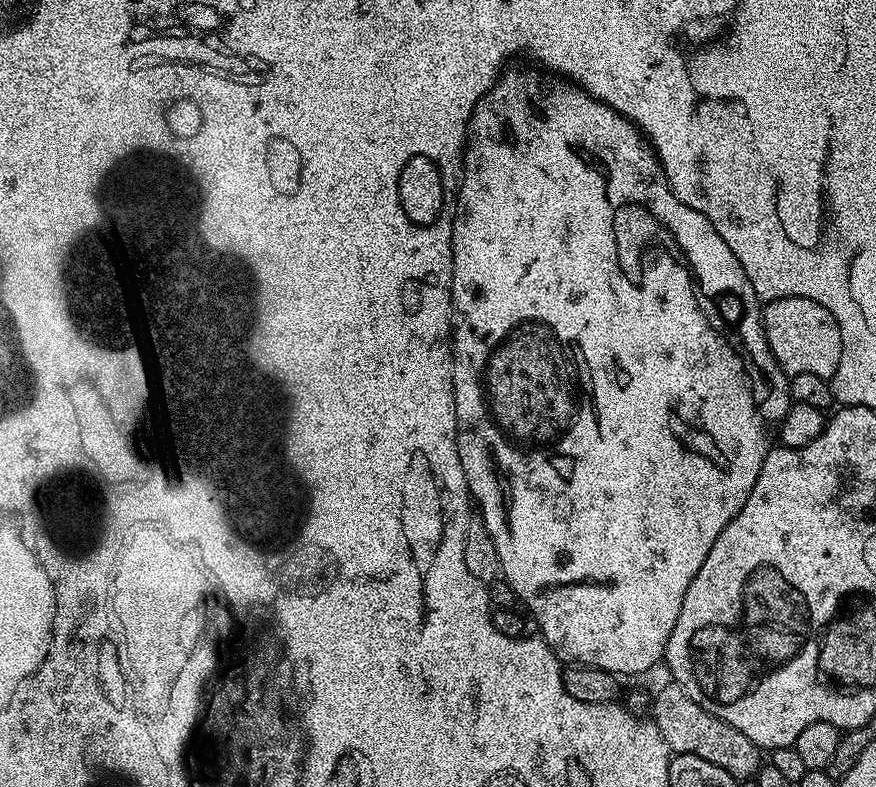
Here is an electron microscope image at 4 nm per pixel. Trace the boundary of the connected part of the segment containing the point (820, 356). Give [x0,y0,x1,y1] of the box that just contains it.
[761,296,842,380]

